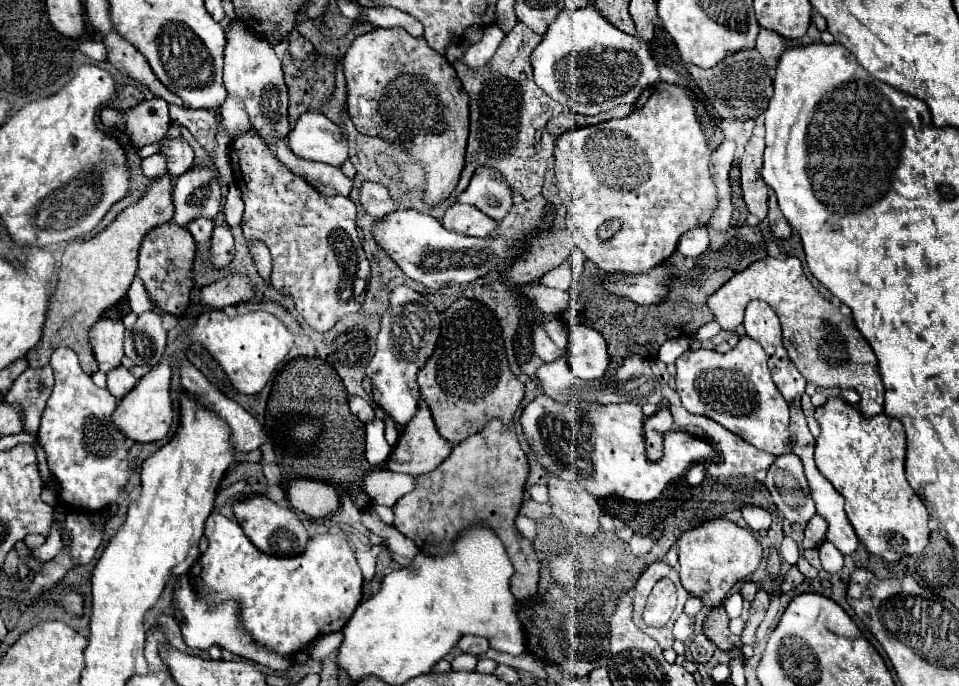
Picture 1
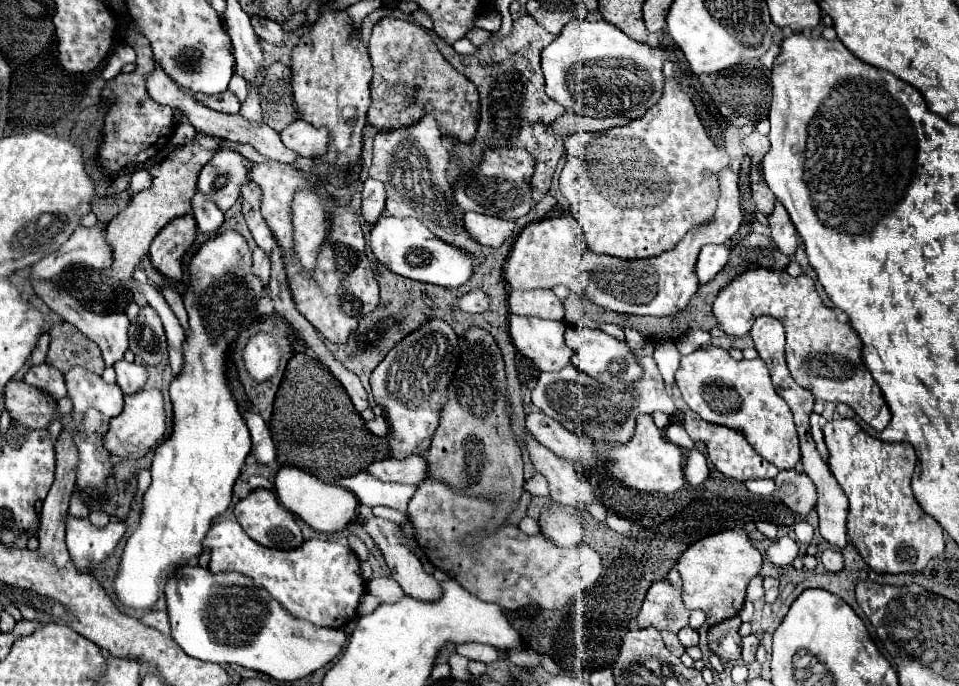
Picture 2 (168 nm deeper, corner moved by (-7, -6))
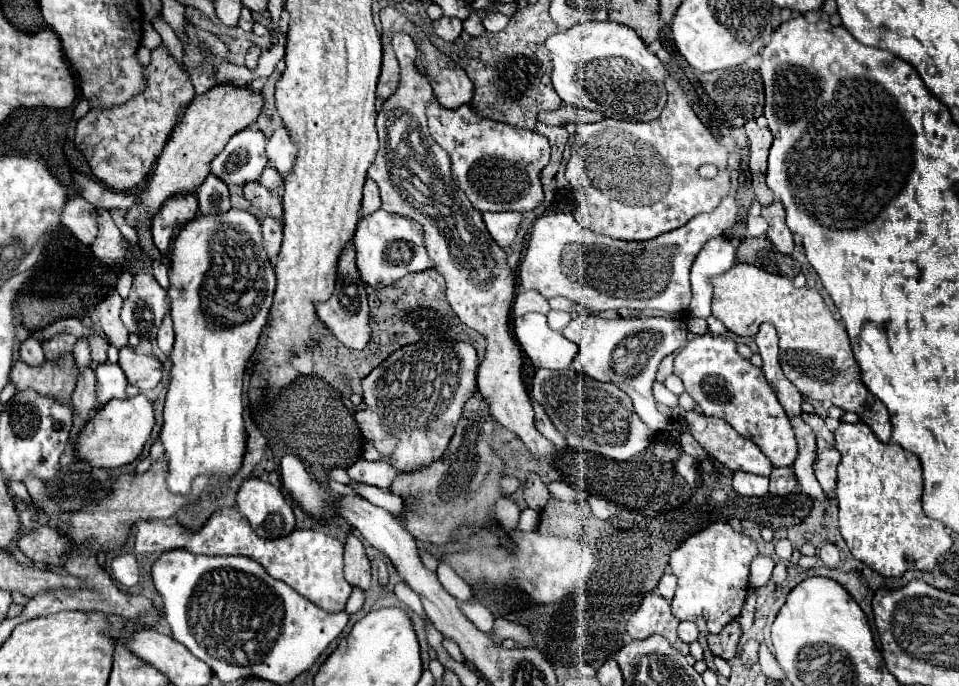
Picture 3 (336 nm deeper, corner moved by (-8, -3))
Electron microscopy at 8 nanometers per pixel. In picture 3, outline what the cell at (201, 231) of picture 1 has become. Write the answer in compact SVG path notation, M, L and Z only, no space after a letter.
M212 174L206 176L204 184L196 192L196 198L198 198L198 204L200 204L200 214L202 216L220 214L220 212L230 208L230 194L228 194L226 184Z

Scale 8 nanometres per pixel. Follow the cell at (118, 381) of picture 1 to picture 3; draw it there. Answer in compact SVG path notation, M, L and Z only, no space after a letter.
M132 348L120 350L120 368L124 370L128 382L140 390L150 390L162 380L162 364L152 356L134 352Z

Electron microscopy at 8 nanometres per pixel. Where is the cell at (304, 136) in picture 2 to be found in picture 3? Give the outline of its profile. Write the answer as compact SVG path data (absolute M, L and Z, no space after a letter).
M284 126L278 128L270 136L270 140L266 144L266 156L270 162L274 162L274 168L280 174L286 174L292 170L294 158L296 158L296 148L294 148L294 142L290 138L290 132Z

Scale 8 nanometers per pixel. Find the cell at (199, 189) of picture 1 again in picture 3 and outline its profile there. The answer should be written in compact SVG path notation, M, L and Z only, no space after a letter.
M240 130L230 138L226 148L212 160L210 172L222 178L226 186L244 186L258 180L268 164L264 152L266 138L258 130Z

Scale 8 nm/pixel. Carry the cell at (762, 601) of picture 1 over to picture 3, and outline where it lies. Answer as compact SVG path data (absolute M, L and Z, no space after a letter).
M748 640L744 644L744 648L742 648L742 660L746 664L752 664L752 662L756 662L756 658L758 658L758 642L756 640Z

